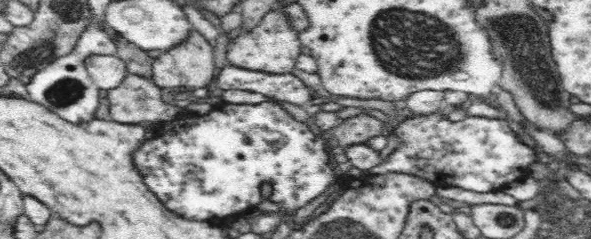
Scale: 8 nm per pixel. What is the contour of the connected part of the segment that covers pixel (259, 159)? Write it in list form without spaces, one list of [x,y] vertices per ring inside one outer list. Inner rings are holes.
[[[264,100],[259,104],[222,103],[219,106],[222,106],[220,110],[198,116],[198,122],[194,116],[194,124],[182,128],[166,124],[157,127],[152,140],[136,152],[134,164],[144,174],[144,182],[168,210],[201,221],[244,215],[250,211],[248,208],[253,208],[262,200],[262,182],[274,182],[270,184],[270,202],[278,204],[282,214],[295,214],[296,210],[318,200],[332,186],[345,186],[346,177],[342,180],[342,176],[336,176],[320,134],[312,133],[306,122],[296,120],[282,104]]]

